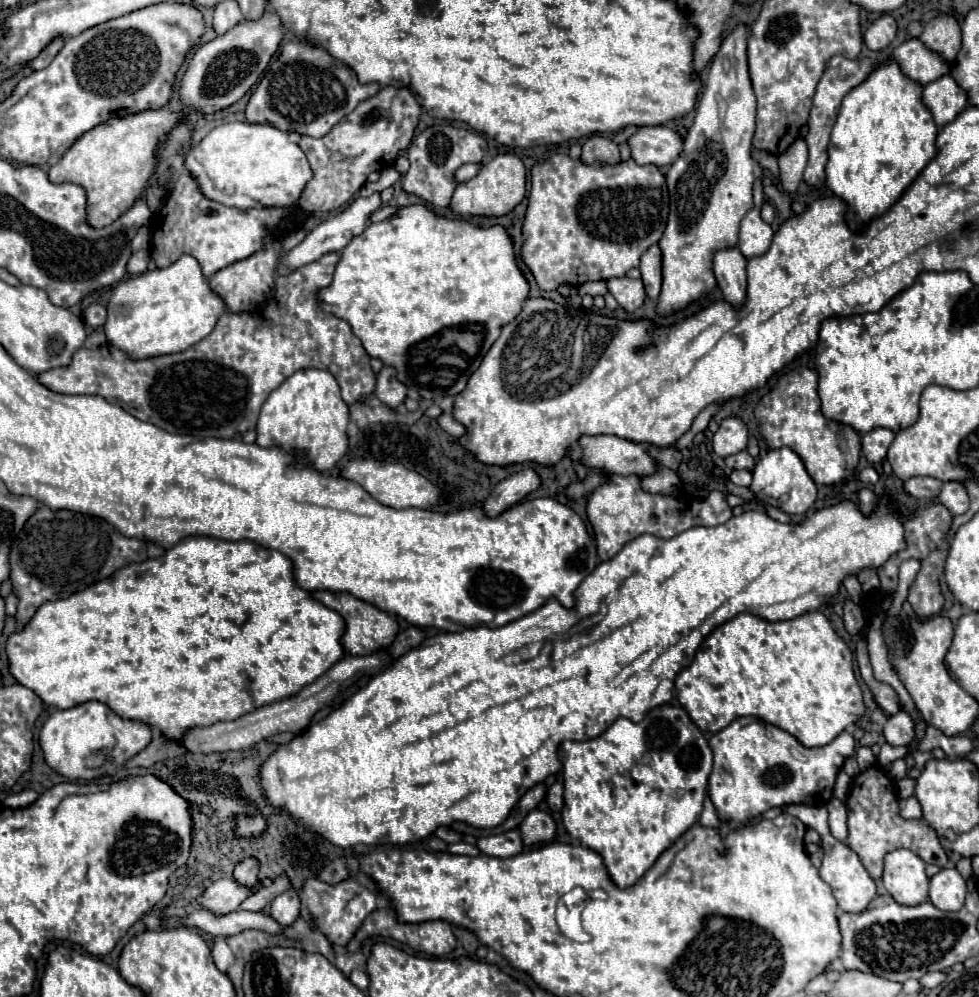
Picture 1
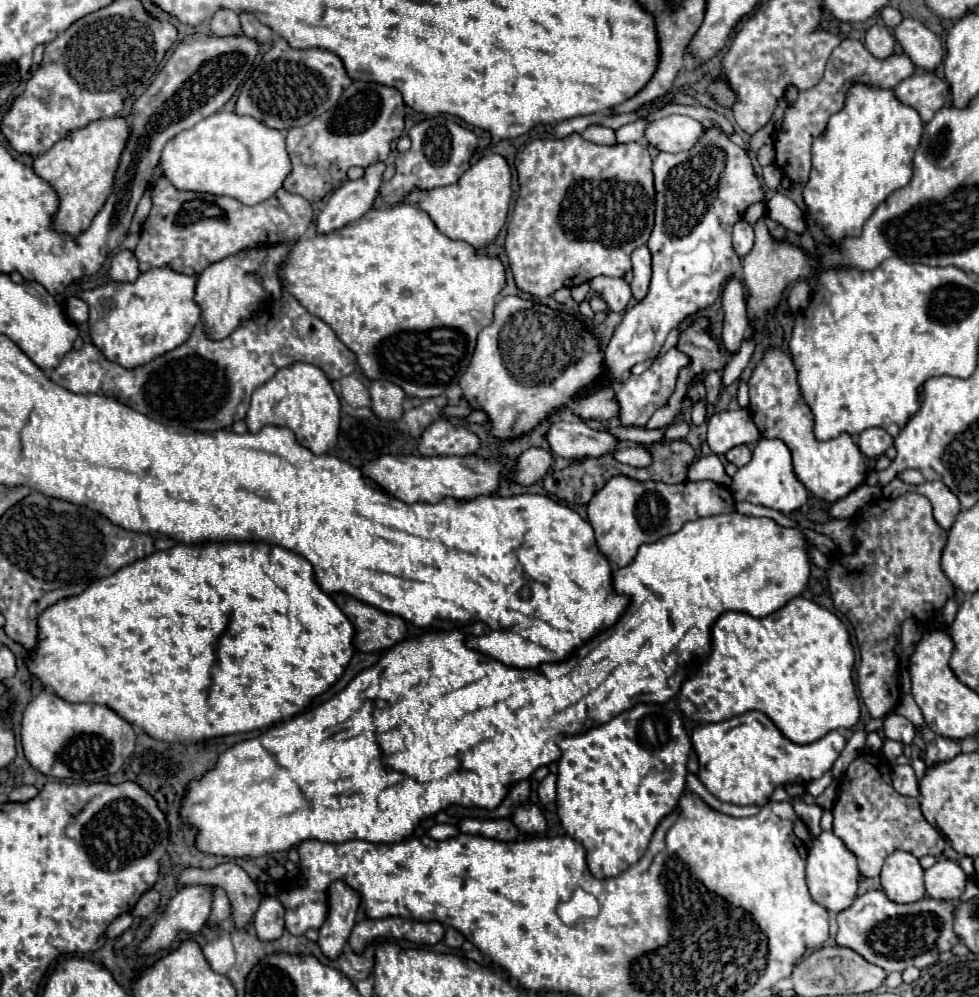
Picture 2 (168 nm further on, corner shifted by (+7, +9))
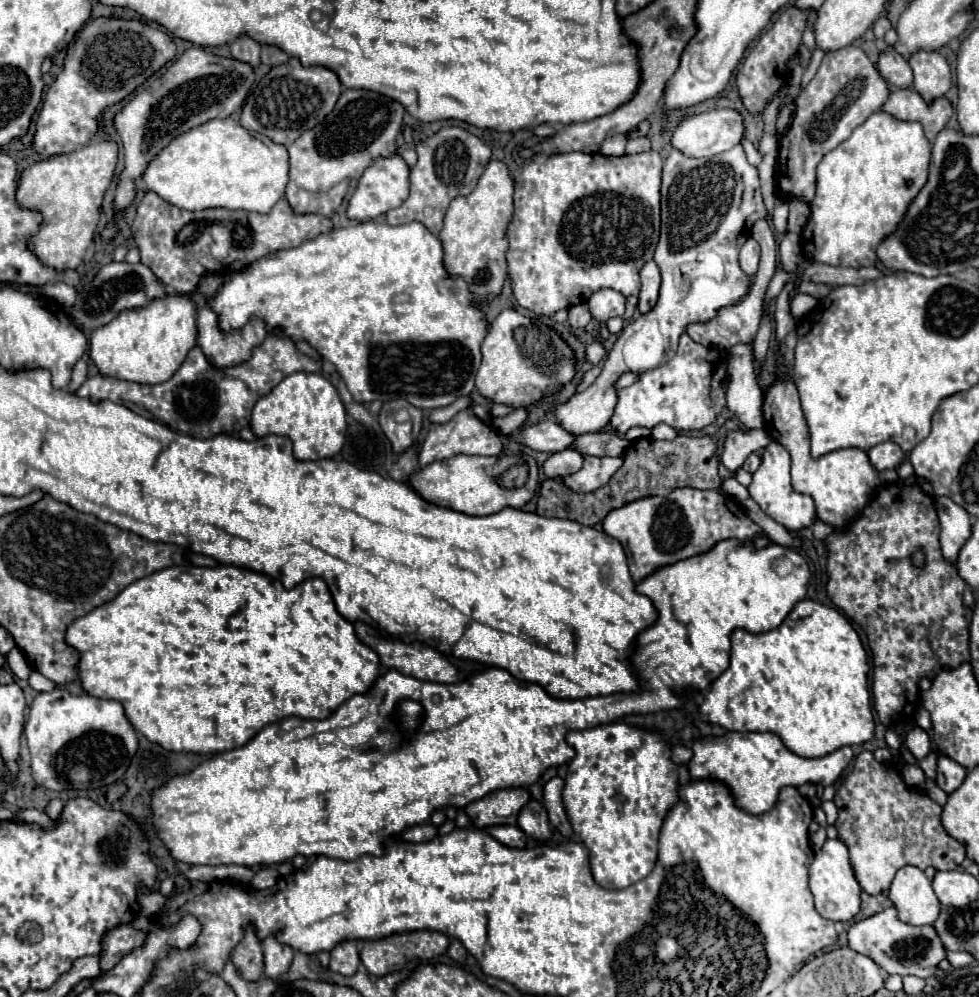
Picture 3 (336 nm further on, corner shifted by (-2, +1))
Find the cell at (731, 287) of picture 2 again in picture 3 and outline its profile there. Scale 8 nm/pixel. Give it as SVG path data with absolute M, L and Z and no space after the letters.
M737 344L727 360L727 408L747 428L763 428L763 392L755 378L751 344Z

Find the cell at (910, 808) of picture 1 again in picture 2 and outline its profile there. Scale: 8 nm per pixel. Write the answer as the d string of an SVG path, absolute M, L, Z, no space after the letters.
M910 764L894 766L892 784L894 784L894 790L898 794L902 794L902 796L914 796L914 798L920 796L920 792L918 792L918 778L914 776L914 770L912 770Z

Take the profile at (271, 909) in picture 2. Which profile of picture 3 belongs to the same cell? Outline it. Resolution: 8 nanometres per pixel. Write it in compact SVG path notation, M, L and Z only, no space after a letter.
M267 936L263 942L265 956L265 976L271 980L279 980L291 966L293 950L289 946L279 944L273 936Z

